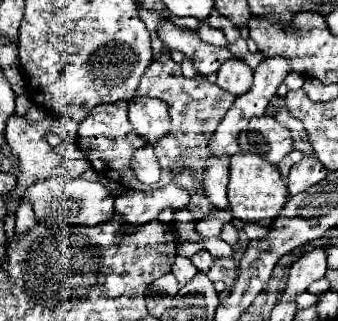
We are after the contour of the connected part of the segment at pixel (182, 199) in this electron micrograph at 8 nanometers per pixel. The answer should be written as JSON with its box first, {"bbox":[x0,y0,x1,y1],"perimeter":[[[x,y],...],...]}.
{"bbox":[115,184,189,230],"perimeter":[[[169,184],[163,190],[153,192],[135,192],[125,190],[119,198],[115,198],[115,216],[131,226],[129,230],[143,226],[145,222],[153,222],[159,212],[165,208],[179,210],[189,202],[189,194],[177,184]]]}

